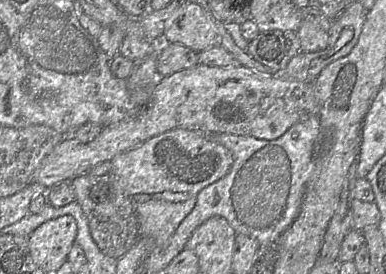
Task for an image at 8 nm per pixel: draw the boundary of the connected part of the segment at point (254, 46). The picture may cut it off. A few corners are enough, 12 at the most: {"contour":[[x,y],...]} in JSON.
{"contour":[[295,31],[260,32],[246,50],[283,73],[300,50]]}

